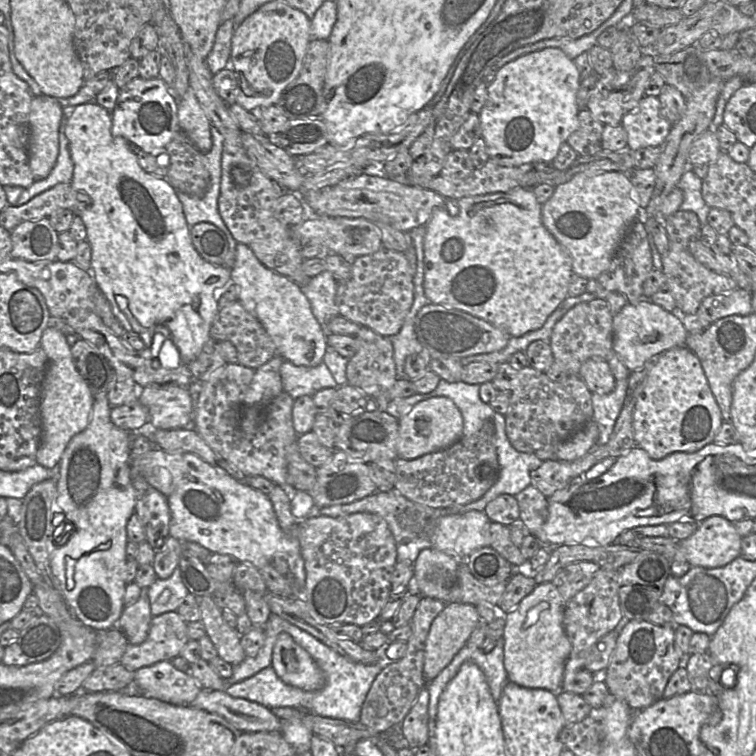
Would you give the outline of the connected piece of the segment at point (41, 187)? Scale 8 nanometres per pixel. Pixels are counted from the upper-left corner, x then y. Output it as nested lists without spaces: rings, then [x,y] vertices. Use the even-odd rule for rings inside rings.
[[[64,106],[63,117],[59,127],[59,154],[51,173],[42,180],[35,181],[25,188],[18,198],[17,204],[23,205],[38,194],[60,183],[70,183],[73,178],[74,164],[70,155],[69,141],[65,135],[65,127],[74,107]]]

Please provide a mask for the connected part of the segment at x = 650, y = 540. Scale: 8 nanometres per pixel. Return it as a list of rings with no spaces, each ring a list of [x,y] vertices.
[[[712,515],[703,519],[694,533],[687,538],[675,539],[668,534],[661,537],[644,537],[630,541],[628,546],[641,547],[670,560],[677,552],[681,552],[691,567],[717,568],[727,565],[741,555],[741,539],[731,521],[720,515]]]

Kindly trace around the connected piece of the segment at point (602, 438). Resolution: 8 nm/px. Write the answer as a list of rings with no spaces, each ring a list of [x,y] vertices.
[[[623,379],[617,381],[615,389],[609,394],[592,394],[593,420],[599,428],[597,444],[604,445],[609,440],[623,408],[627,389],[628,379]]]

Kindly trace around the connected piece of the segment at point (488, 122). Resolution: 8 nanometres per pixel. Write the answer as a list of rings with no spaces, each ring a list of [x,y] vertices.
[[[559,48],[534,51],[507,63],[499,69],[496,79],[488,87],[488,96],[479,113],[481,137],[487,145],[487,153],[504,167],[532,166],[539,161],[552,162],[562,143],[579,127],[580,108],[577,93],[581,77],[574,60]]]

